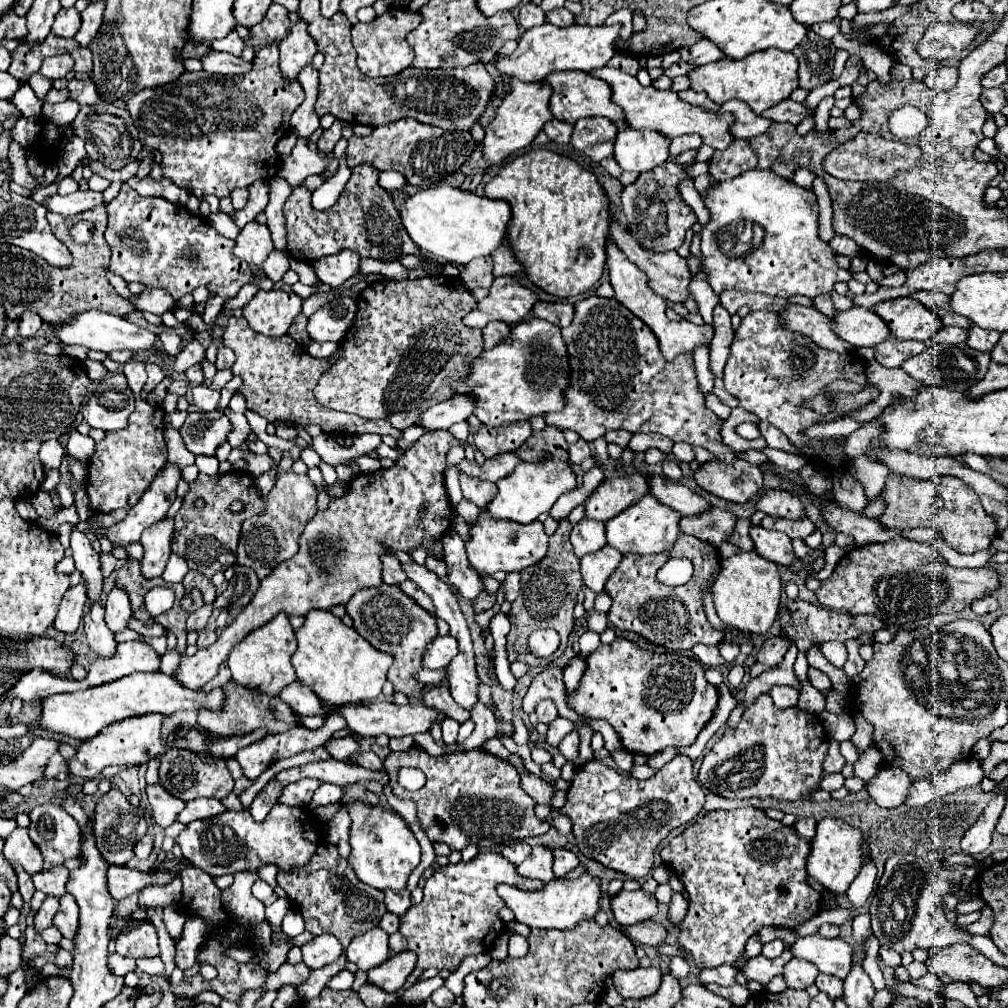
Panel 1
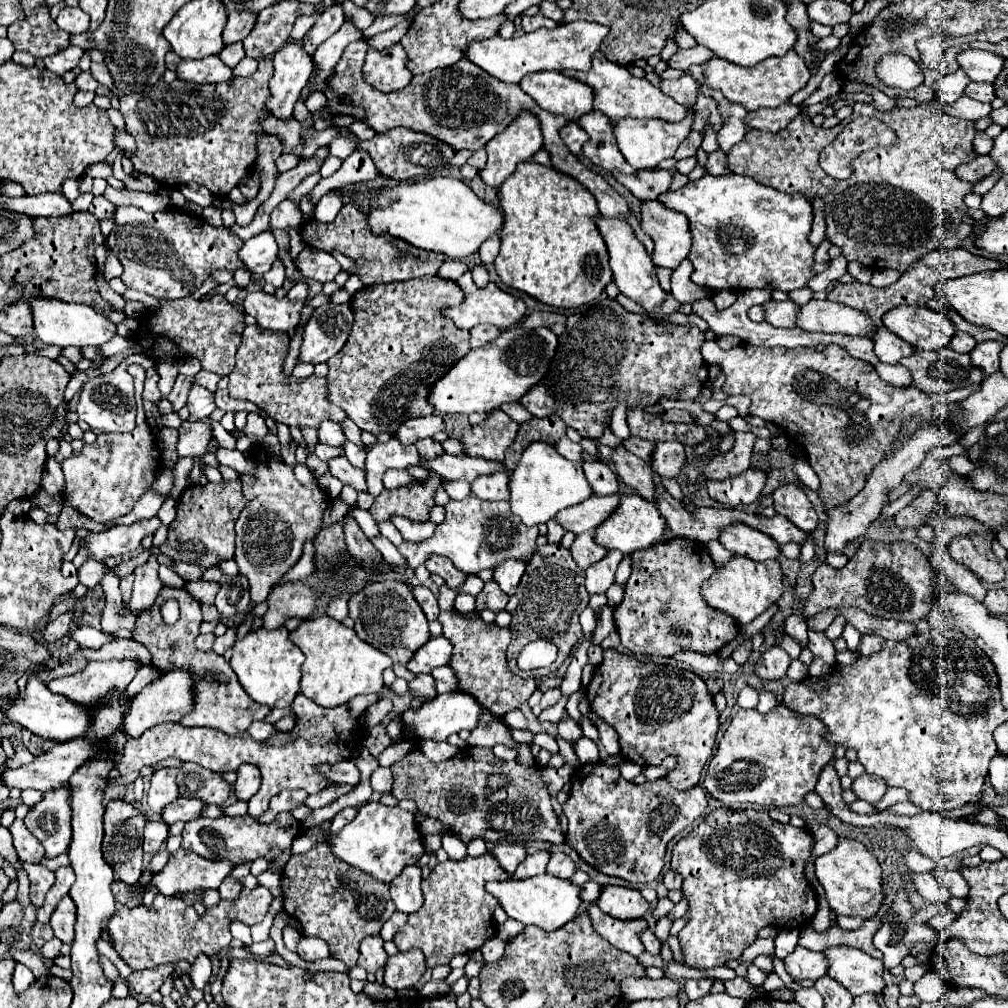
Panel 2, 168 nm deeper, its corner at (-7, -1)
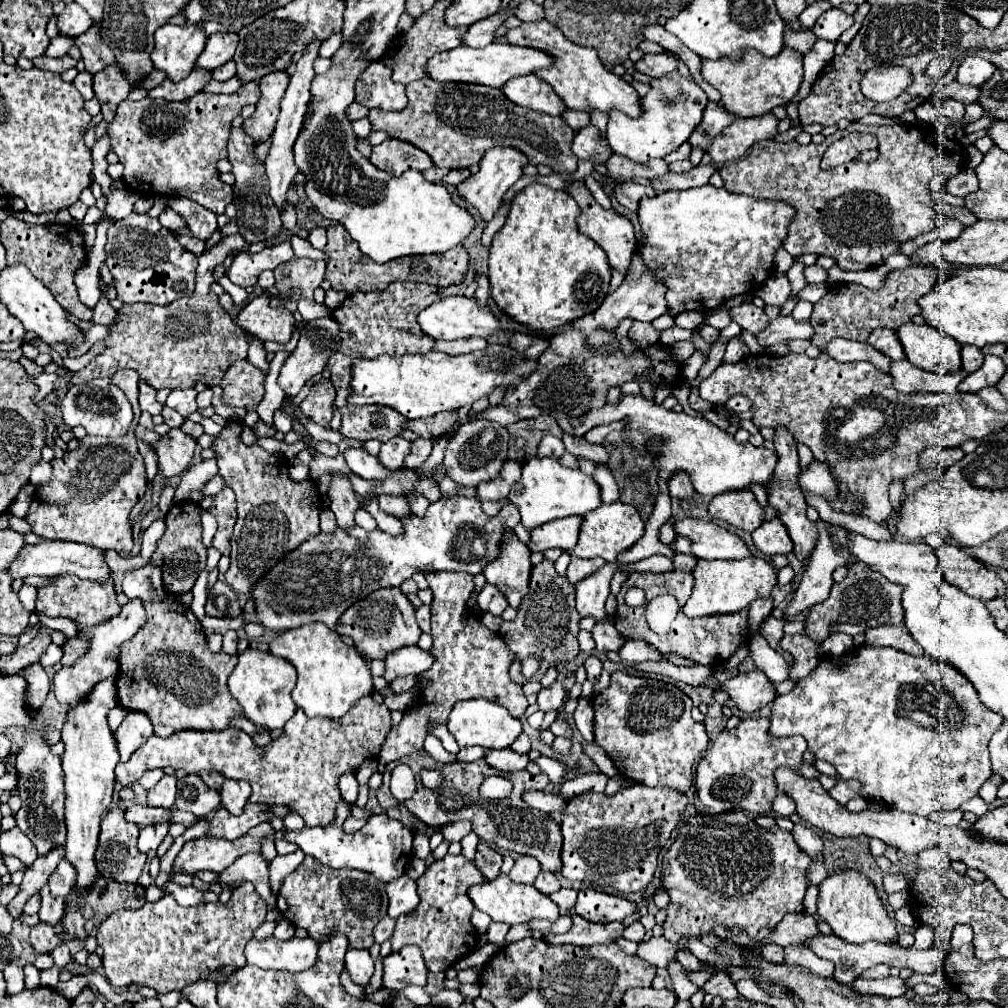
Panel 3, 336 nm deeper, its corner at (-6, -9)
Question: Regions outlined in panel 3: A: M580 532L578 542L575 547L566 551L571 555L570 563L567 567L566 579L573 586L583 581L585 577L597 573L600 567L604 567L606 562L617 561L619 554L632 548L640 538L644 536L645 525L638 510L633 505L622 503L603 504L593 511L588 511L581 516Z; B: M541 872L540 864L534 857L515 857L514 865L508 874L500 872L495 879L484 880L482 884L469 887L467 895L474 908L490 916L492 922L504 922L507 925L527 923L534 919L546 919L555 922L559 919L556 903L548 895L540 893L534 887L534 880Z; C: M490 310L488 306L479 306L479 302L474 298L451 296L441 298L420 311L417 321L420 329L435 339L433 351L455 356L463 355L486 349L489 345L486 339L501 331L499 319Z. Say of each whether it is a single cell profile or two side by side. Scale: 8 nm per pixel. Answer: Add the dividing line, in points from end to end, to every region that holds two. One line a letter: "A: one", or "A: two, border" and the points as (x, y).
A: two, border (571, 557), (593, 558), (599, 556), (606, 561)
B: two, border (509, 875), (514, 882), (532, 884)
C: two, border (485, 339), (474, 336), (451, 340), (435, 340)

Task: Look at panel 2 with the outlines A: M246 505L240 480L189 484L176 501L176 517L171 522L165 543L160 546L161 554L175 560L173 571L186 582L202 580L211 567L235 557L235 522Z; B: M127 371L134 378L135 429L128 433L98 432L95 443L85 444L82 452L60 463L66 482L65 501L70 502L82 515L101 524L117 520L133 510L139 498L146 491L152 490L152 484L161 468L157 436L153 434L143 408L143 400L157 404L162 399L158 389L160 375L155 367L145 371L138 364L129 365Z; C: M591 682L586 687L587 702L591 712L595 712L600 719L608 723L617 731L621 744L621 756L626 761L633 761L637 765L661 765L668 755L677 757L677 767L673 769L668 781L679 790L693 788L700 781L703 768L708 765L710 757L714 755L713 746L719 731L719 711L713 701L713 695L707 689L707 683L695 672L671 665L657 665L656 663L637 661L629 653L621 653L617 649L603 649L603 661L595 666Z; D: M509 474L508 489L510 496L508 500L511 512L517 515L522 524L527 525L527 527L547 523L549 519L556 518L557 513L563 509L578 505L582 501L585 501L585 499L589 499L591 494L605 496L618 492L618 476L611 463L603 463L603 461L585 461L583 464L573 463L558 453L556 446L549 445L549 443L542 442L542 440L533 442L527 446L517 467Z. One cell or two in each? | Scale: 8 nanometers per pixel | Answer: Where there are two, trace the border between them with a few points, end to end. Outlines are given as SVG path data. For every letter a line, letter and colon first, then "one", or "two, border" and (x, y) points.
A: one
B: two, border (146, 371), (141, 393), (143, 399)
C: one
D: two, border (582, 464), (584, 477), (592, 493)

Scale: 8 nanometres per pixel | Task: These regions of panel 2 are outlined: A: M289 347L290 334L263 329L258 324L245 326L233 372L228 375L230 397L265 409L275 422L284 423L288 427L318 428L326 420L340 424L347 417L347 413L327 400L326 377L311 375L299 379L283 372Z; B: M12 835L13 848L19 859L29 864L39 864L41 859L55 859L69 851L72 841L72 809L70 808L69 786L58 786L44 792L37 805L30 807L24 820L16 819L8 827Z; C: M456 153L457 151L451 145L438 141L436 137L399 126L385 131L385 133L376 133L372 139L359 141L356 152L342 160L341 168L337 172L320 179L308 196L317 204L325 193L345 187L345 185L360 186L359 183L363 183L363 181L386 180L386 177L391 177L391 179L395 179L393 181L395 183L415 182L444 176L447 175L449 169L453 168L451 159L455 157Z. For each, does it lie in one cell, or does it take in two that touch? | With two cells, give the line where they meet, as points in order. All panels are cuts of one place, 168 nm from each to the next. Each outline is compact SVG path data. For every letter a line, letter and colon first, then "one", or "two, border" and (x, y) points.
A: one
B: two, border (24, 820), (28, 831), (44, 849), (45, 856)
C: two, border (356, 152), (364, 151), (383, 178)

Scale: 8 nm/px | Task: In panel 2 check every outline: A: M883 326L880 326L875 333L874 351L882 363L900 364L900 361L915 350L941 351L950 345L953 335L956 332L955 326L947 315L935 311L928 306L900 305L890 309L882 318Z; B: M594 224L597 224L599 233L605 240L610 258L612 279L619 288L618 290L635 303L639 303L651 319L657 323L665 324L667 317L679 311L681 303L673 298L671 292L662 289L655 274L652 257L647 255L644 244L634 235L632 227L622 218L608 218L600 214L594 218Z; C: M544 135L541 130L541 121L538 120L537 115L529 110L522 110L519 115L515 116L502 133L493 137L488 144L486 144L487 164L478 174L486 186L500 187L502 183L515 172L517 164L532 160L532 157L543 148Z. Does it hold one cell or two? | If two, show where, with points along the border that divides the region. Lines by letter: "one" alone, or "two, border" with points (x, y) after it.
A: two, border (883, 326), (908, 342), (915, 349)
B: one
C: one

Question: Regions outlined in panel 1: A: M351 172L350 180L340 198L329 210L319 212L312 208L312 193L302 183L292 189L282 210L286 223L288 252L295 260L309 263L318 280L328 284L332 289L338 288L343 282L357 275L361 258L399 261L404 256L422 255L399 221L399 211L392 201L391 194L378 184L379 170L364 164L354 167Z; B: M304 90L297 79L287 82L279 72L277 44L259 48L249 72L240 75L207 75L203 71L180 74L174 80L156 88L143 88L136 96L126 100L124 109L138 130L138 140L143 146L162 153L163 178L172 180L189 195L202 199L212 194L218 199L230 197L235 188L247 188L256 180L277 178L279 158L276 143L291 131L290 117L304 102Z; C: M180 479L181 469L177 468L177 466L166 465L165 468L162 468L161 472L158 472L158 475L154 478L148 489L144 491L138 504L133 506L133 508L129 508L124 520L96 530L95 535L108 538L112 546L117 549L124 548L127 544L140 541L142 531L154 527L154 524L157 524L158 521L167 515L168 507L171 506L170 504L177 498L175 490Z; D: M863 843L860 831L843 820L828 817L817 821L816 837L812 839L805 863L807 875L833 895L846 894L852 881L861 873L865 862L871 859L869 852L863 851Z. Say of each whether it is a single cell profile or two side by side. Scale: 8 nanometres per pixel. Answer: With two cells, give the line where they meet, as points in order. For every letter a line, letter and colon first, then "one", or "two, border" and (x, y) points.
A: two, border (360, 258), (353, 251), (345, 249), (308, 262)
B: one
C: one
D: one

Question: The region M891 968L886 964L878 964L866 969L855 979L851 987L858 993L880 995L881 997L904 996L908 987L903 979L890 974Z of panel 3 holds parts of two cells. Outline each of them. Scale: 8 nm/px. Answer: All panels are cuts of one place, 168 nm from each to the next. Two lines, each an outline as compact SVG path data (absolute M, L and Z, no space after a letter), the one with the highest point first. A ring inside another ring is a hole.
M878 964L872 968L866 969L859 977L864 979L884 979L891 975L890 970L889 965Z
M892 975L884 979L864 979L858 976L852 982L851 987L858 993L880 995L881 997L904 996L904 993L908 991L904 980Z

